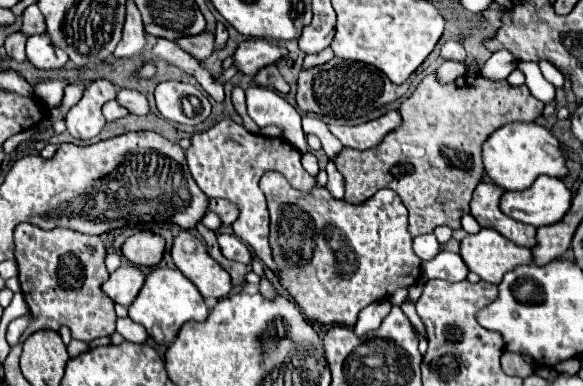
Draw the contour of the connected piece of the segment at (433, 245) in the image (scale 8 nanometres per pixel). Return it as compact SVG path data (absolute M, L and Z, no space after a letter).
M423 234L423 236L415 236L413 238L413 252L421 258L421 260L431 260L439 254L439 242L433 234Z

